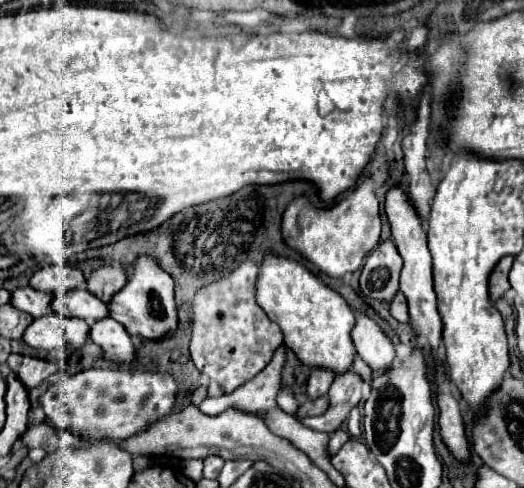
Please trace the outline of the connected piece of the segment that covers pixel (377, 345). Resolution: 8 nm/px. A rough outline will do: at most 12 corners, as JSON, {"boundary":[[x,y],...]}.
{"boundary":[[367,314],[355,316],[357,354],[377,372],[395,360],[383,328]]}

